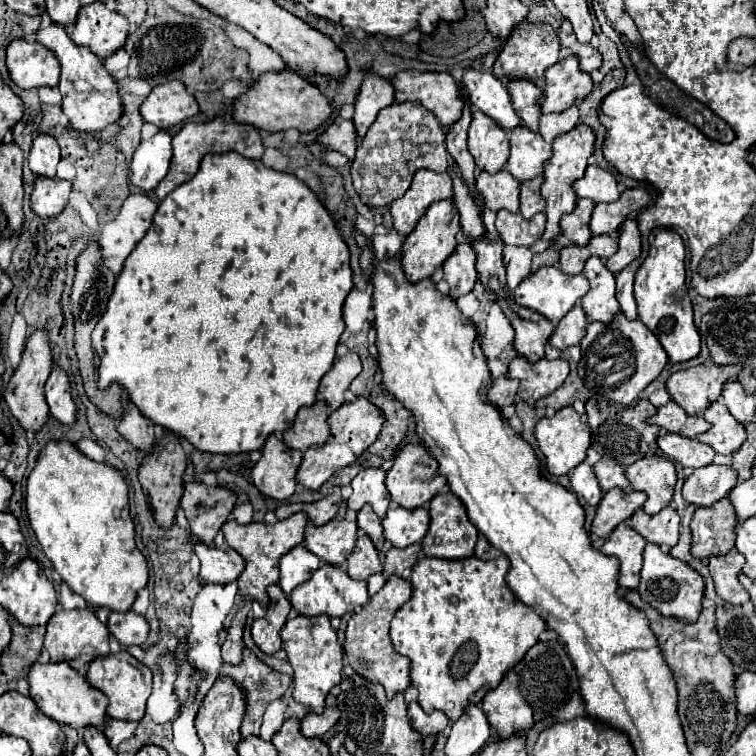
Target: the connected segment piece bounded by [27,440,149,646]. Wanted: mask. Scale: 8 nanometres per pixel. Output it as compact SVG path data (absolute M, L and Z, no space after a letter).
M49 440L47 446L39 452L37 464L27 478L27 516L35 536L53 562L53 568L59 576L69 584L69 588L83 596L93 606L105 606L111 612L107 628L109 632L123 644L143 644L149 636L149 622L145 616L129 610L137 592L145 588L149 580L149 568L145 556L135 546L135 526L129 516L129 486L125 478L109 464L89 460L85 454L77 450L75 444L67 440Z

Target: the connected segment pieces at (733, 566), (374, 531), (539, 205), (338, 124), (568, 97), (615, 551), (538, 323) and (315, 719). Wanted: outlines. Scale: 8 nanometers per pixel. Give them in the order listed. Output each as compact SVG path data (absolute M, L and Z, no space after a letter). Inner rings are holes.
M731 550L725 556L709 558L709 572L715 582L715 592L729 604L745 604L749 600L749 594L737 580L743 564L745 558L737 550Z
M365 506L365 510L361 510L357 514L357 526L373 540L373 544L381 546L385 542L381 520L377 518L377 514L373 514L373 508L371 506Z
M543 176L531 178L529 182L521 184L521 216L523 218L533 218L537 212L545 210L545 200L541 198L541 184Z
M337 116L333 120L333 124L327 128L327 132L321 136L321 142L325 146L329 146L331 150L337 150L337 152L345 154L351 160L353 154L355 154L357 142L359 142L353 120L345 120L345 118Z
M567 56L565 60L545 70L545 88L539 100L541 112L563 112L573 104L579 104L593 90L593 80L587 72L581 72L577 58Z
M621 522L621 526L617 526L611 532L611 536L607 538L607 542L603 544L601 552L617 556L621 562L621 570L619 570L619 586L621 588L633 590L639 586L639 572L641 572L641 564L643 564L645 544L647 544L645 538L639 536L625 522Z
M525 309L523 318L520 317L520 326L514 327L514 348L521 356L525 356L529 362L537 362L545 356L545 344L549 336L553 334L552 323L539 313Z
M329 696L325 702L325 710L323 714L307 714L301 722L301 734L307 738L321 738L329 728L335 726L335 722L339 720L339 710L335 700Z

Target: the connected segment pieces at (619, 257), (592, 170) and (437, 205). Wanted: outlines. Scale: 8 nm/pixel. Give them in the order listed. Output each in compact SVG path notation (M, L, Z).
M627 218L619 228L619 250L605 262L605 266L617 274L625 266L629 266L635 258L641 254L641 236L637 222L633 218Z
M587 166L585 176L577 180L573 188L577 190L579 198L591 198L595 204L615 202L621 196L617 188L617 178L599 166Z
M439 200L439 202L433 202L429 206L429 210L421 216L421 222L417 222L415 230L407 236L405 244L403 244L403 270L407 274L407 278L411 282L419 282L427 276L431 276L447 258L449 254L455 250L457 246L457 232L461 230L461 224L459 224L459 214L455 210L455 204L453 200Z

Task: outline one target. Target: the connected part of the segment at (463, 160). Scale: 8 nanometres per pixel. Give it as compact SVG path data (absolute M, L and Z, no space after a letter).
M465 100L463 104L463 116L447 128L447 150L451 154L451 158L457 162L461 174L465 174L465 180L469 182L469 188L475 192L475 178L473 178L473 170L475 170L475 162L473 156L467 150L467 128L471 124L471 104L469 100Z

